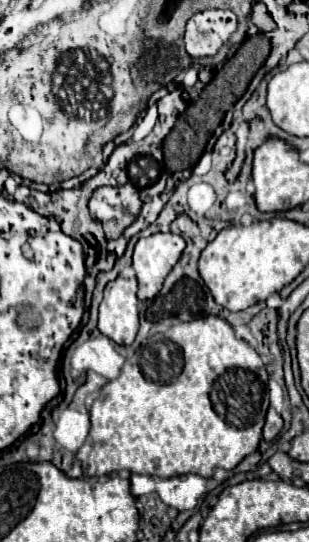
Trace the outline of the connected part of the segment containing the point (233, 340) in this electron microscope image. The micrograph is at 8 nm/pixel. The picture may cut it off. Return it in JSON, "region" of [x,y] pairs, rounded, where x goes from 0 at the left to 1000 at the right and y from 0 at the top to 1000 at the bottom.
{"region":[[[667,583],[654,590],[570,598],[479,624],[479,631],[408,664],[388,694],[324,716],[291,749],[298,790],[246,845],[265,852],[272,875],[311,882],[388,867],[518,882],[615,871],[686,882],[699,863],[751,867],[835,827],[874,749],[861,712],[867,686],[841,653],[796,627],[764,624],[757,605],[731,590]]]}

